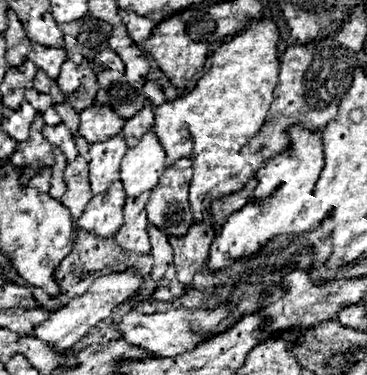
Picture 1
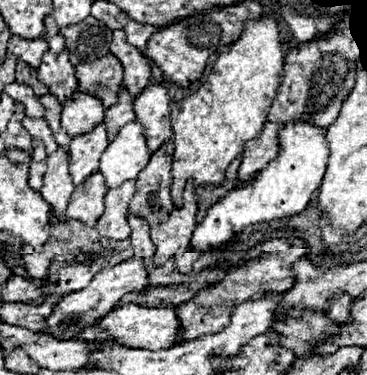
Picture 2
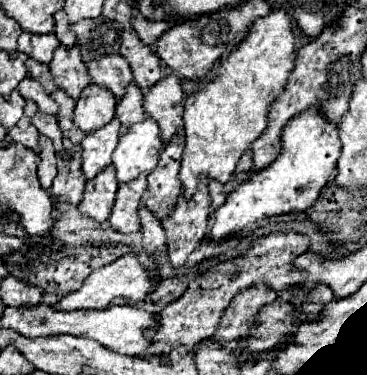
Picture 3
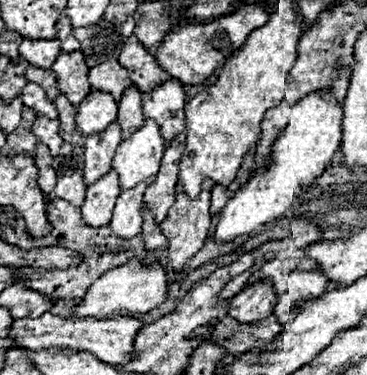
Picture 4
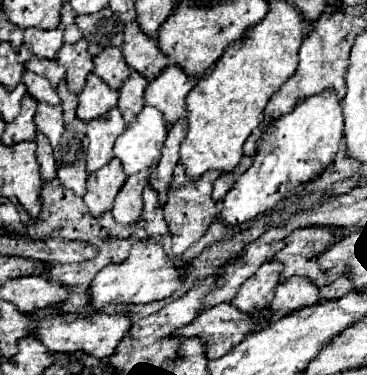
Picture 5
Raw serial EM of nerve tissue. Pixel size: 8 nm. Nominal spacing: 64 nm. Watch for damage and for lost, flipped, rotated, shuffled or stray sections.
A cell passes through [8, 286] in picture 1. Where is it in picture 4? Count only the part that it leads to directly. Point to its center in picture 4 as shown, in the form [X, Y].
[23, 302]

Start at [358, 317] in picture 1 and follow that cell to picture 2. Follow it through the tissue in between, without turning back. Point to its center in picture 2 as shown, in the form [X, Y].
[339, 309]

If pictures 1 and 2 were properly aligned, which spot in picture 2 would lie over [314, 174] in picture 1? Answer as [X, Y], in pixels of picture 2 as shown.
[315, 181]

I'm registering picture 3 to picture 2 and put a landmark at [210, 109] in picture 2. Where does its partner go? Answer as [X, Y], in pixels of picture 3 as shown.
[220, 109]

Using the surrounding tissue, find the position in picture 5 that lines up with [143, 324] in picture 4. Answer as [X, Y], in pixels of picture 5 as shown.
[143, 316]

